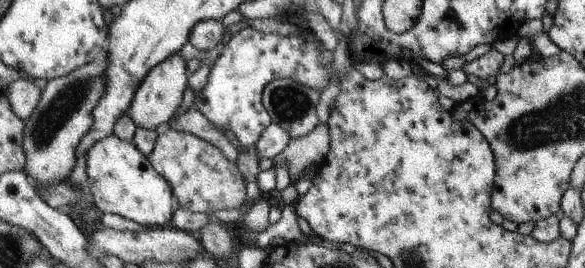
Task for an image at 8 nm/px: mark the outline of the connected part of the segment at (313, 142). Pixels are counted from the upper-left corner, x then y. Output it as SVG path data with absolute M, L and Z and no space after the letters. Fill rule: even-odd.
M318 123L316 128L306 136L288 141L281 152L280 159L290 162L289 176L296 183L308 164L320 165L330 150L331 140L326 123Z

